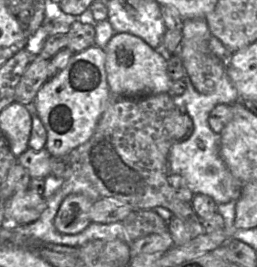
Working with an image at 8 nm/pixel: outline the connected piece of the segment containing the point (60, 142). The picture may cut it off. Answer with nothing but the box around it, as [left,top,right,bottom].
[33,45,110,156]

